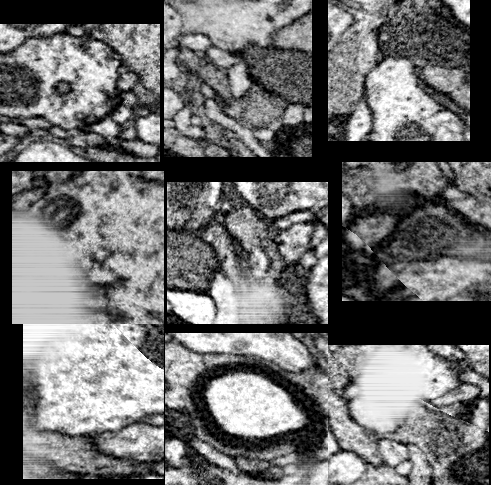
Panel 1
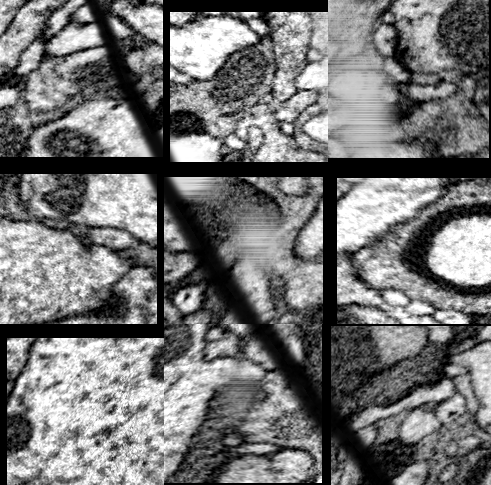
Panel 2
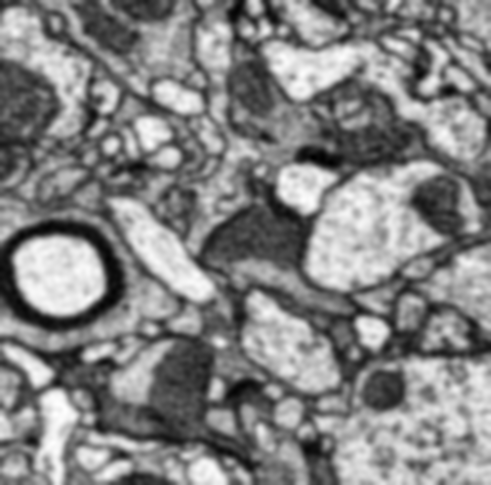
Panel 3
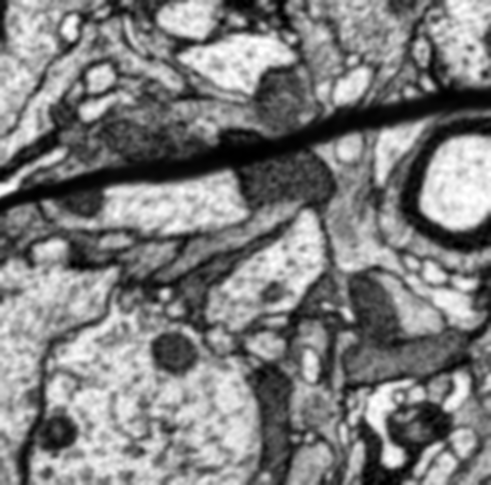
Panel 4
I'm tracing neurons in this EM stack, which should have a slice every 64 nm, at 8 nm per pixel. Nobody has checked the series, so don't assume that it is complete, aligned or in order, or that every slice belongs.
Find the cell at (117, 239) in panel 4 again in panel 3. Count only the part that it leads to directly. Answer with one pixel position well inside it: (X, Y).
(419, 269)

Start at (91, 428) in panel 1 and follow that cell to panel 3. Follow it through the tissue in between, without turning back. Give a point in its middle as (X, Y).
(370, 227)

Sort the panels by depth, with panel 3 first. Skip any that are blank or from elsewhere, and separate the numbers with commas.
3, 2, 4, 1

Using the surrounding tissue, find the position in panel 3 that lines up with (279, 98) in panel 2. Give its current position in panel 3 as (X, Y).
(225, 125)

